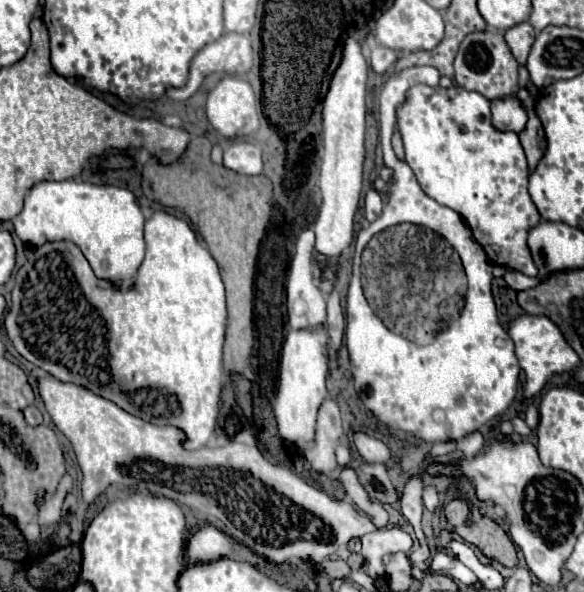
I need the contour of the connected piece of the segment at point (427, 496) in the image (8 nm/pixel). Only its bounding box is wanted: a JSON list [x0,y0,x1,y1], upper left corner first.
[423,487,439,515]

